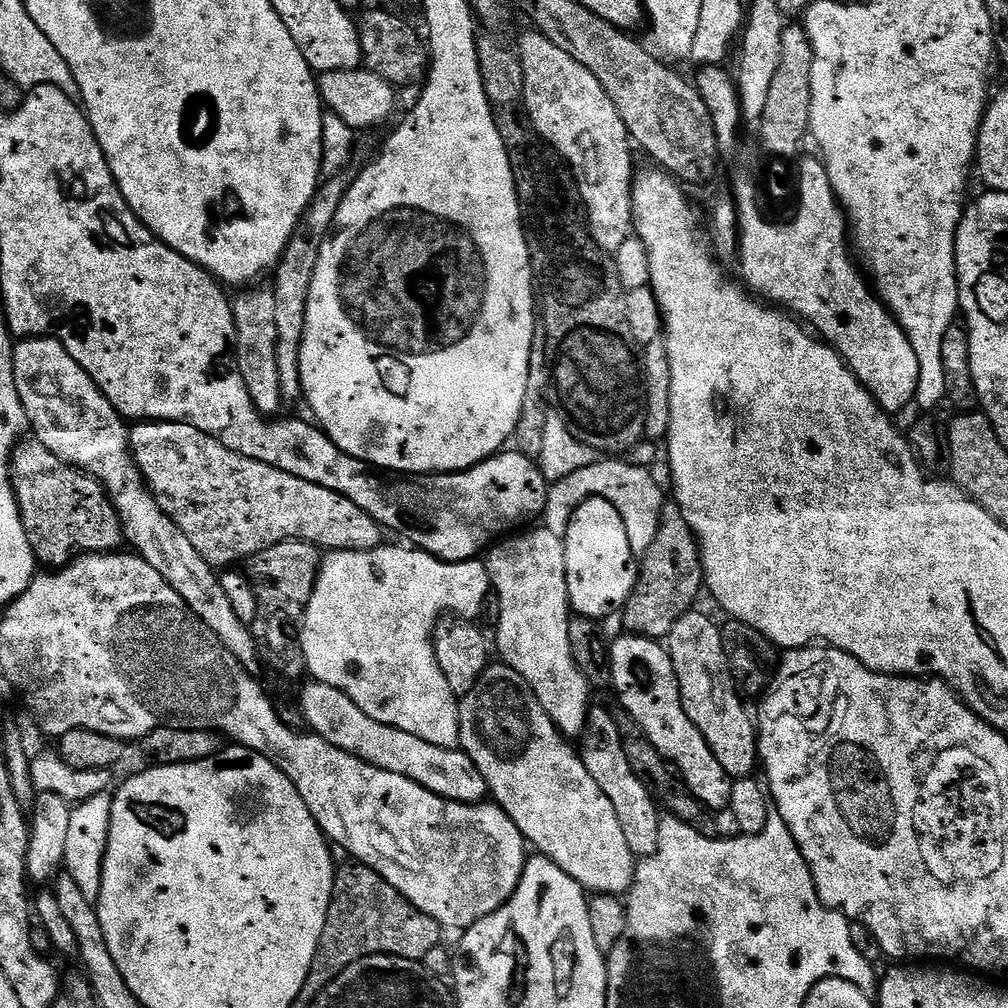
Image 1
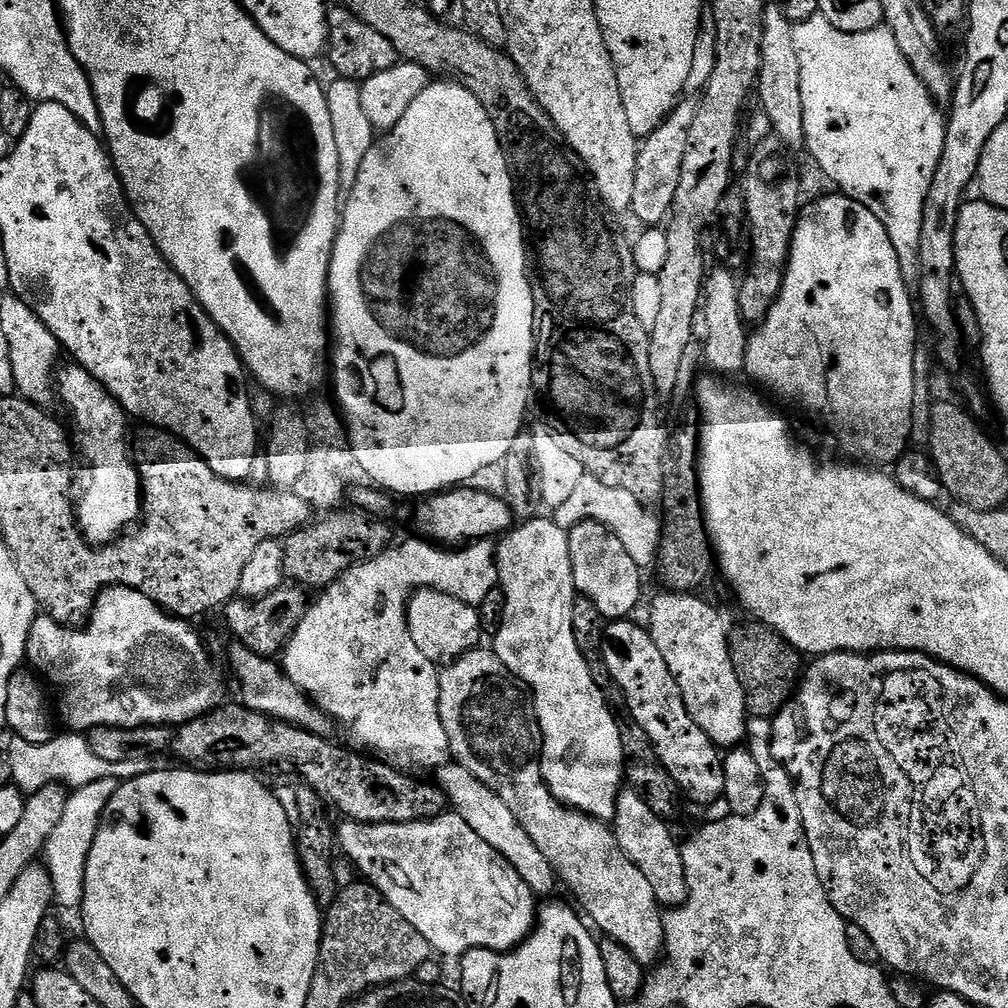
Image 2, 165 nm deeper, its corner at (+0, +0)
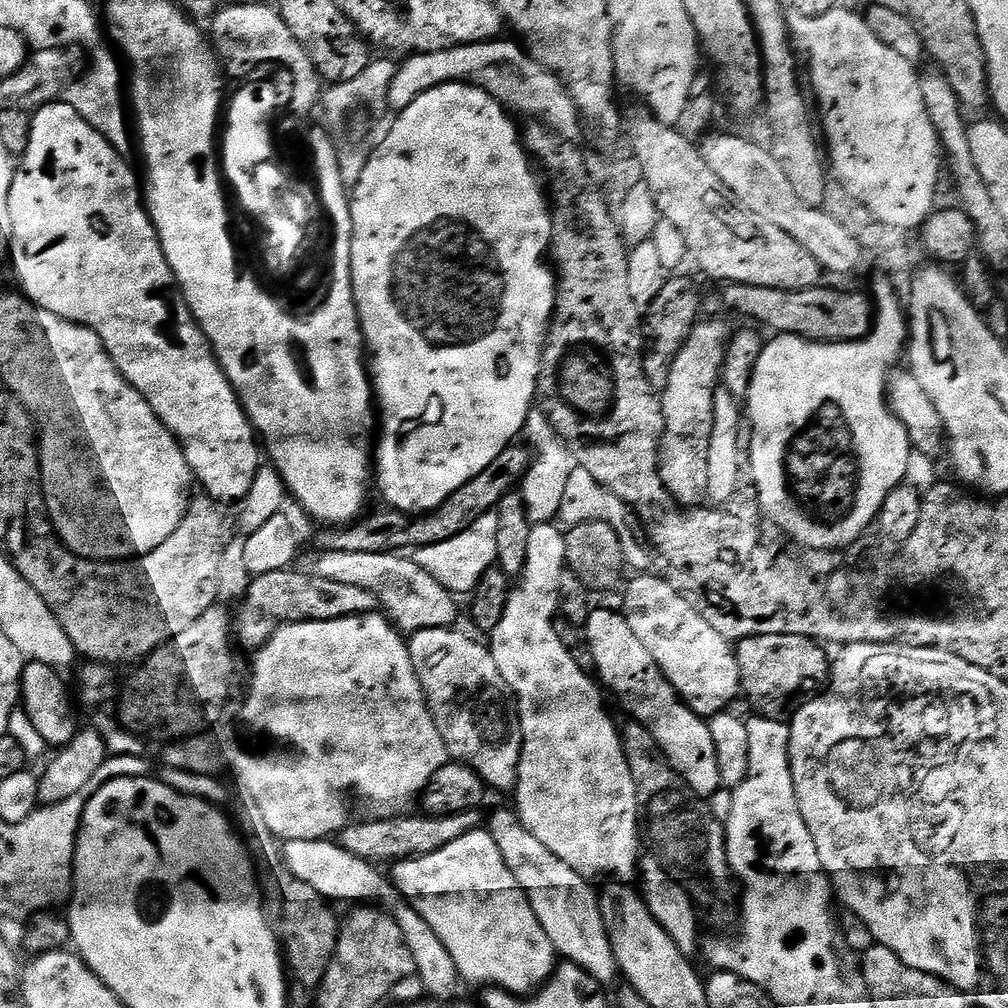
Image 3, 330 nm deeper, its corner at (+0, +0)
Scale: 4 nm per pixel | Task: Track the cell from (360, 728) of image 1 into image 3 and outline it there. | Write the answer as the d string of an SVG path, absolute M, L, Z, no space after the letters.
M500 808L493 816L490 816L490 824L491 820L490 831L494 842L498 842L498 850L502 850L502 858L506 858L506 866L510 866L510 874L514 874L517 888L521 888L526 894L538 922L542 922L542 930L546 930L546 938L550 938L557 953L567 963L576 964L582 970L586 970L586 974L593 976L601 986L609 986L608 984L614 983L616 976L618 980L616 959L612 953L610 938L604 925L604 915L600 909L597 889L592 889L593 885L585 880L582 874L578 874L578 870L570 870L570 866L566 866L566 862L562 862L562 858L550 854L550 850L546 850L546 846L542 842L538 842L538 838L534 838L534 834L530 834L530 830L526 830L526 826L515 811L508 809L507 812L506 809Z

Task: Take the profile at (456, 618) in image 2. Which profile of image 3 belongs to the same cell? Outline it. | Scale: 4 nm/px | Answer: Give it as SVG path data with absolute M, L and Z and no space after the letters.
M320 551L307 554L299 561L299 569L307 576L329 579L332 582L349 583L350 586L359 586L364 590L370 590L374 594L377 605L382 609L383 615L392 621L393 625L401 633L411 634L430 630L431 628L451 628L456 620L457 597L428 571L423 570L414 558L404 557L407 555L393 552L363 552L354 551Z

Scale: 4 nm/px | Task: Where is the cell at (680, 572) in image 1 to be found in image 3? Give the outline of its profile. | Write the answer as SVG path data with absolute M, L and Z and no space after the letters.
M701 319L694 327L686 342L680 347L680 353L674 358L672 367L668 370L668 383L662 388L662 403L664 406L664 436L660 439L660 477L670 490L681 508L698 508L708 500L710 486L710 438L714 430L716 417L716 387L722 384L722 369L724 355L728 349L728 341L732 339L734 328L724 320Z

